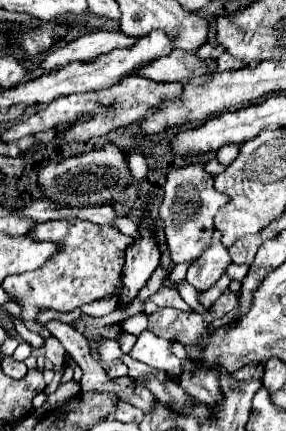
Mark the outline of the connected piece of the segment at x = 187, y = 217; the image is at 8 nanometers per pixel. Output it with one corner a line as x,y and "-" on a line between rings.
185,165
179,169
173,169
167,175
165,183
165,197
159,209
159,217
165,229
167,247
171,253
171,261
177,263
195,263
199,255
209,249
213,241
213,217
215,213
229,201
229,195
215,191
213,177
203,171
203,165

